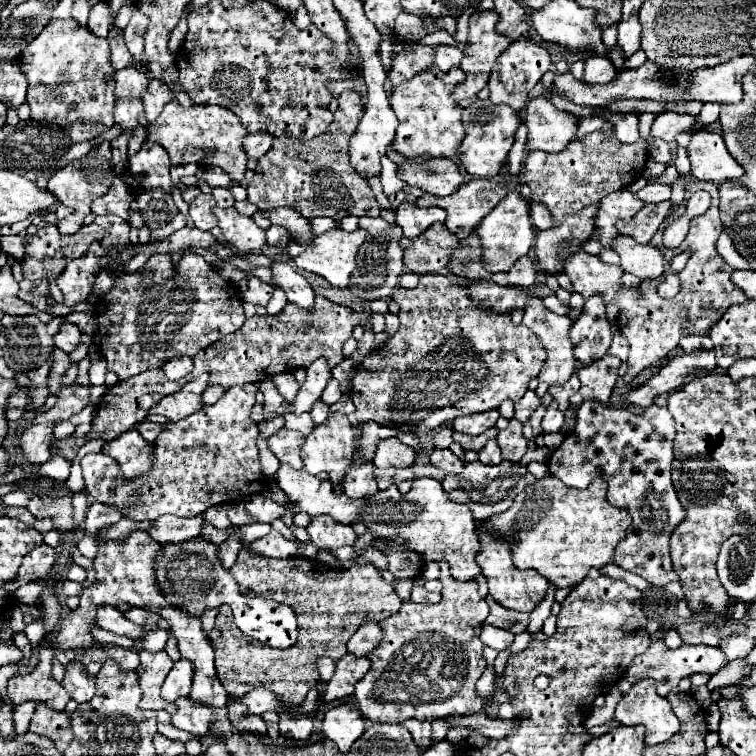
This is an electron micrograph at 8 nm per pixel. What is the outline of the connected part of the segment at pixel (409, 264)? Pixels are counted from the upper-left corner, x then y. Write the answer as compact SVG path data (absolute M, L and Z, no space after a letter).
M432 224L426 232L412 240L404 250L402 262L406 272L412 274L438 274L454 252L458 238L444 228L444 224Z

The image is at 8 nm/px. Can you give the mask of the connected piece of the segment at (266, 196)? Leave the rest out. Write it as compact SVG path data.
M348 92L340 96L338 110L334 112L334 120L330 128L326 128L324 134L316 136L314 140L288 140L288 138L276 138L274 146L258 160L258 166L254 170L254 178L248 186L248 200L256 204L260 210L264 208L276 208L276 206L288 206L298 210L306 218L316 218L316 216L328 216L328 218L344 218L348 214L352 216L378 216L380 206L376 202L376 196L368 184L348 162L348 142L360 122L360 116L364 114L364 102L356 92Z

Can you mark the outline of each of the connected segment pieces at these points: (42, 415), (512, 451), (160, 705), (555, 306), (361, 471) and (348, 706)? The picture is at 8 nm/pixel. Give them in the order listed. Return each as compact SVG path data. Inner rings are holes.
M72 384L58 394L56 404L50 410L38 412L32 424L44 424L44 422L52 424L58 420L70 420L74 414L78 414L88 404L88 396L90 396L90 388Z
M516 418L508 422L506 430L500 430L496 440L502 448L502 458L508 462L520 462L520 458L526 454L528 440L522 434L522 422L518 422Z
M160 650L156 654L140 652L140 666L136 668L138 684L142 688L140 708L176 712L174 704L168 704L164 700L160 700L160 688L162 688L162 684L164 684L172 666L174 666L174 662L170 660L170 656L164 650Z
M555 294L543 298L543 303L548 310L556 314L566 315L568 313L569 307L561 305Z
M366 462L366 464L350 464L348 476L344 478L344 494L352 500L360 500L360 498L368 498L372 494L378 492L376 480L374 480L374 464Z
M346 702L330 708L324 714L322 728L324 728L324 736L330 738L340 748L340 752L348 752L352 744L364 734L366 720L358 704Z

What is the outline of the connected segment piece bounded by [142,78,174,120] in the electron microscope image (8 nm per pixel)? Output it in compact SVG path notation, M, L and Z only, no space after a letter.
M152 78L150 84L148 84L148 90L144 92L144 112L146 112L146 118L148 120L154 120L154 116L162 110L164 104L168 104L168 100L174 98L174 94L168 90L166 84L162 84L160 80Z

